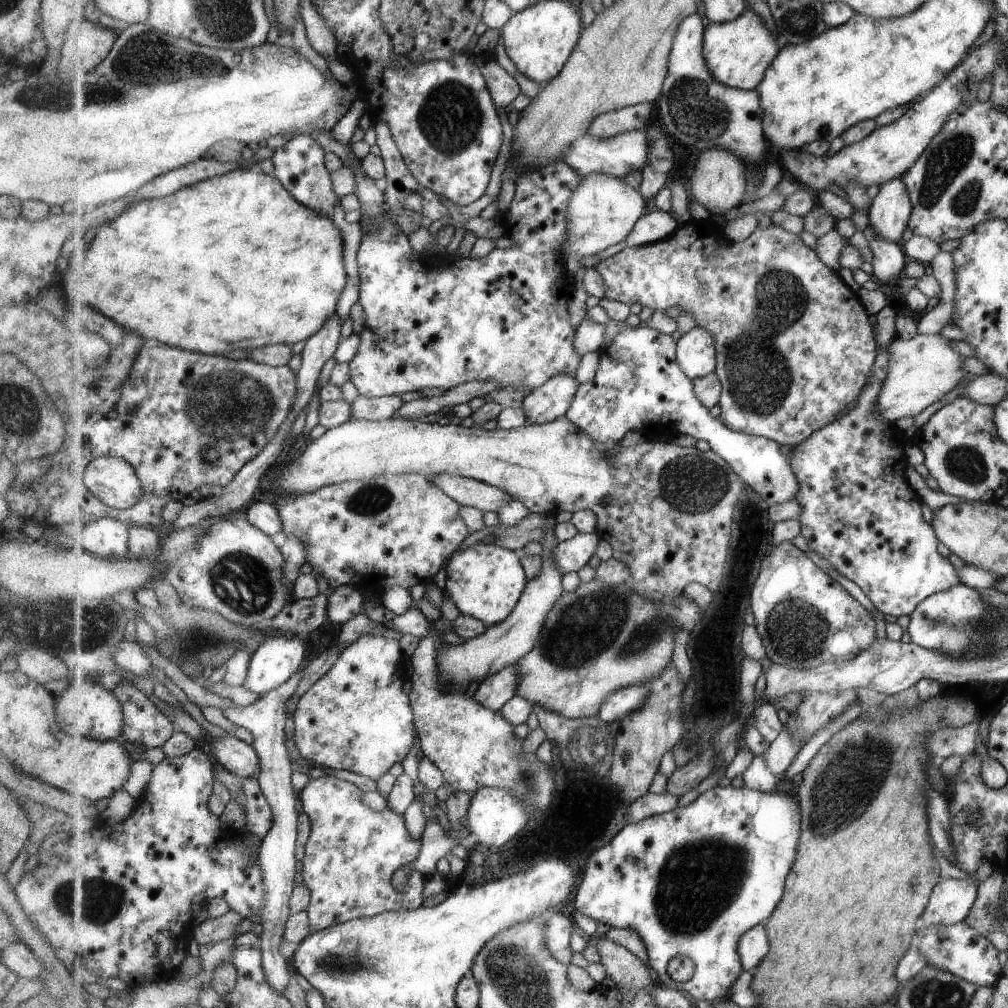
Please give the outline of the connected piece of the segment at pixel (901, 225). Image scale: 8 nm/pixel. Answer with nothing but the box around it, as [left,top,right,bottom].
[869,176,911,244]

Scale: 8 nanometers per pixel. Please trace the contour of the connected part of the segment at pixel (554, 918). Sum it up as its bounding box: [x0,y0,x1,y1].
[545,911,576,965]

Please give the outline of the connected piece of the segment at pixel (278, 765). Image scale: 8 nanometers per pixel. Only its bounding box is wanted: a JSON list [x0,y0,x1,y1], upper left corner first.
[223,664,305,994]

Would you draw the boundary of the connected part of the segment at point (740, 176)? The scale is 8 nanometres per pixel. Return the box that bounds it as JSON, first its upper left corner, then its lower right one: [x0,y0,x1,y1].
[688,148,750,214]

